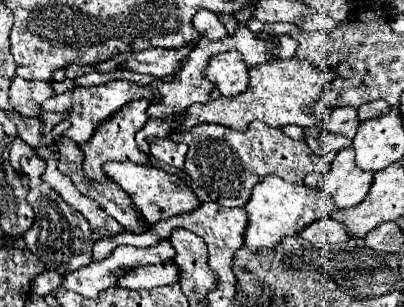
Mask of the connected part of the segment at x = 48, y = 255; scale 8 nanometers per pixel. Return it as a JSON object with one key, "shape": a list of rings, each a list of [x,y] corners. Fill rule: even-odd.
{"shape":[[[38,156],[24,158],[24,160],[20,160],[20,166],[26,172],[26,176],[30,178],[30,192],[28,192],[26,200],[36,214],[34,224],[24,232],[28,250],[36,258],[40,258],[48,270],[54,270],[60,274],[68,274],[68,272],[74,272],[76,268],[90,264],[94,242],[92,242],[92,232],[90,232],[84,216],[80,216],[80,212],[76,212],[74,208],[68,208],[68,204],[64,204],[60,200],[60,196],[56,196],[56,192],[52,192],[52,188],[48,188],[48,184],[44,184],[40,180],[40,176],[46,168],[42,158],[38,158]]]}

